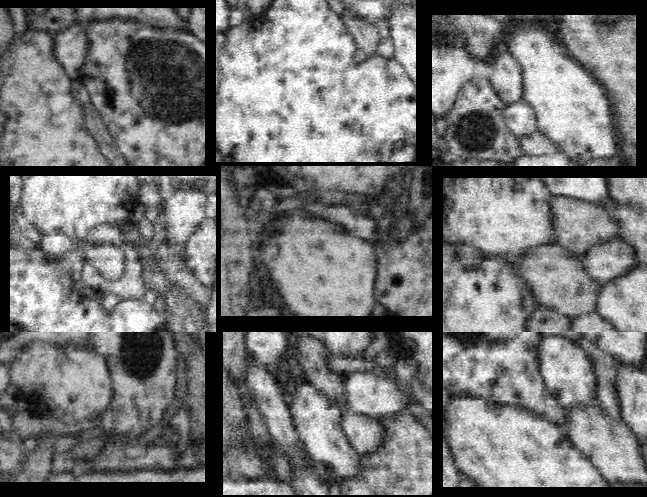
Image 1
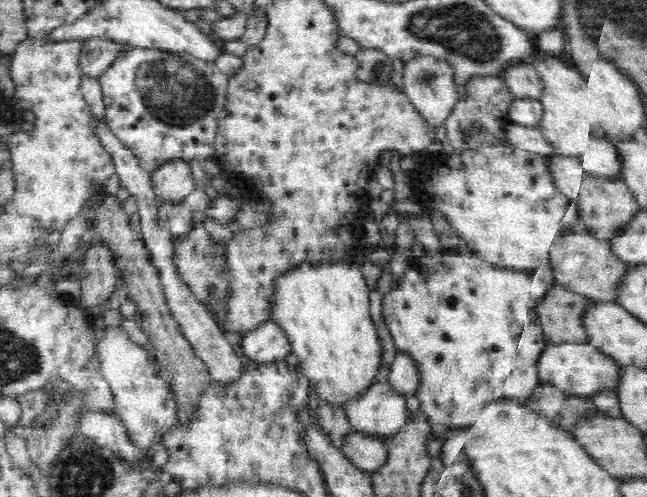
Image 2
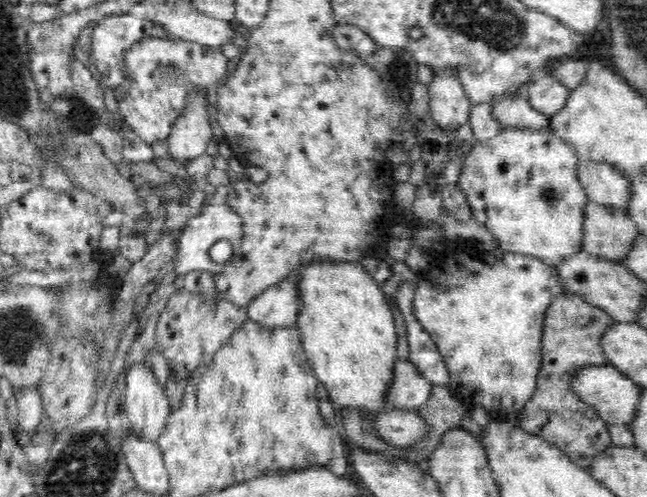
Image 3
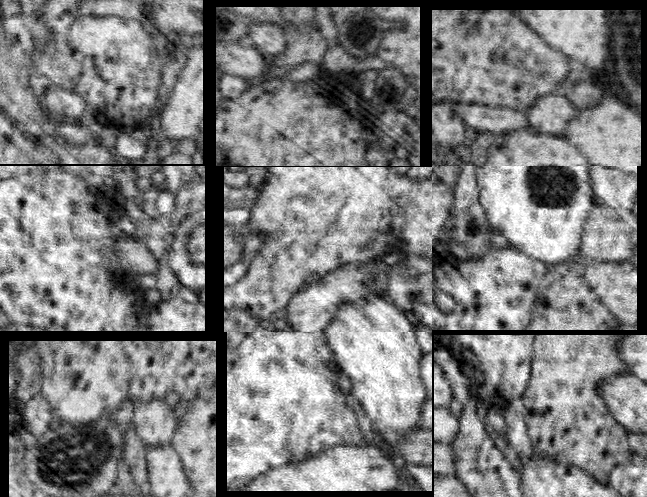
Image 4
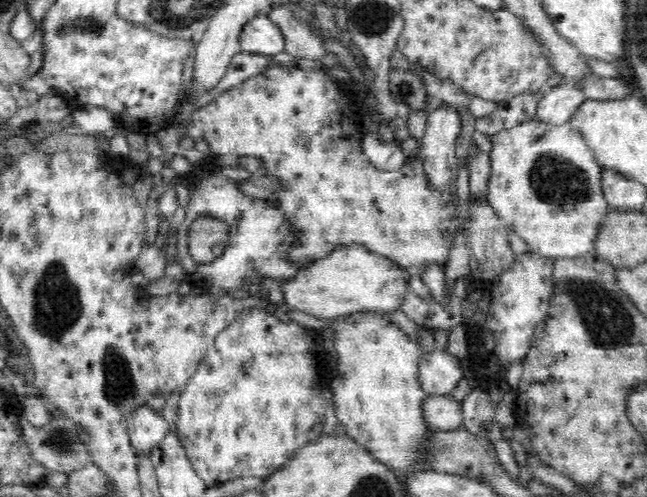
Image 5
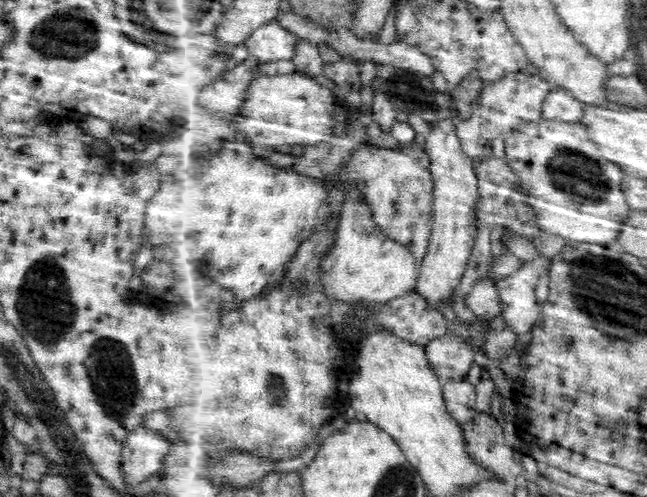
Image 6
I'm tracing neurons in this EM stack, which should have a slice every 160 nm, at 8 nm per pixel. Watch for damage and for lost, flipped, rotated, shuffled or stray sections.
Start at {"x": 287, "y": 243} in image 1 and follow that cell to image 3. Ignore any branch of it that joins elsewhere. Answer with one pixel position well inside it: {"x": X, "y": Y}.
{"x": 348, "y": 328}

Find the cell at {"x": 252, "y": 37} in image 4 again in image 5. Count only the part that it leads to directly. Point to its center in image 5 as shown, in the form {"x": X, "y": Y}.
{"x": 302, "y": 44}

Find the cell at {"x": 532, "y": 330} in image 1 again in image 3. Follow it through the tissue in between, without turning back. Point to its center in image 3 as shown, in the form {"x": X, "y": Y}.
{"x": 575, "y": 329}

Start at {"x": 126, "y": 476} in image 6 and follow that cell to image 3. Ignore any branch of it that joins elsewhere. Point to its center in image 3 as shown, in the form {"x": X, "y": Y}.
{"x": 148, "y": 412}

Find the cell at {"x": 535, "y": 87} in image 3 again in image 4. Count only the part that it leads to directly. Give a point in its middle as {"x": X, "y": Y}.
{"x": 552, "y": 116}

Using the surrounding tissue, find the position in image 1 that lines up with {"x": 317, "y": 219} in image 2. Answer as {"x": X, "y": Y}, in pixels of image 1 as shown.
{"x": 336, "y": 198}

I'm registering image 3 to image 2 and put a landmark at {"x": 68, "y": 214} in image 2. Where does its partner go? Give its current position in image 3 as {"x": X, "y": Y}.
{"x": 79, "y": 204}

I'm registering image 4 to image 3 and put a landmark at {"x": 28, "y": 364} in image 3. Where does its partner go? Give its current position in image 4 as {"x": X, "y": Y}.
{"x": 40, "y": 368}

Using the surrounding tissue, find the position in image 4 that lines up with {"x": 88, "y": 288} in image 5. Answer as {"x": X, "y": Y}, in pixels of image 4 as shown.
{"x": 90, "y": 285}

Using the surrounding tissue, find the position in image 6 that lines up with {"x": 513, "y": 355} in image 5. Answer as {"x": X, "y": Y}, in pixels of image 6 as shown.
{"x": 514, "y": 343}

